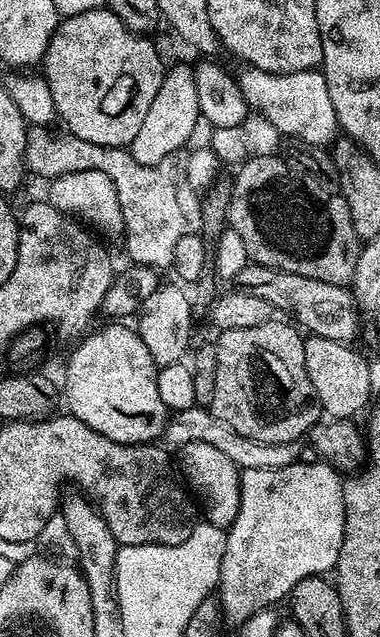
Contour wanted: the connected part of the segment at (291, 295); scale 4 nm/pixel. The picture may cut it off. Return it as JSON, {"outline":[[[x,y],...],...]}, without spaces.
{"outline":[[[248,263],[240,270],[237,281],[253,295],[268,301],[272,310],[279,312],[280,309],[281,312],[288,313],[288,315],[283,315],[290,318],[296,326],[304,330],[307,328],[308,334],[315,334],[334,341],[354,342],[357,306],[348,288],[333,283],[321,283],[321,279],[309,279],[305,275],[297,275],[254,263]]]}

